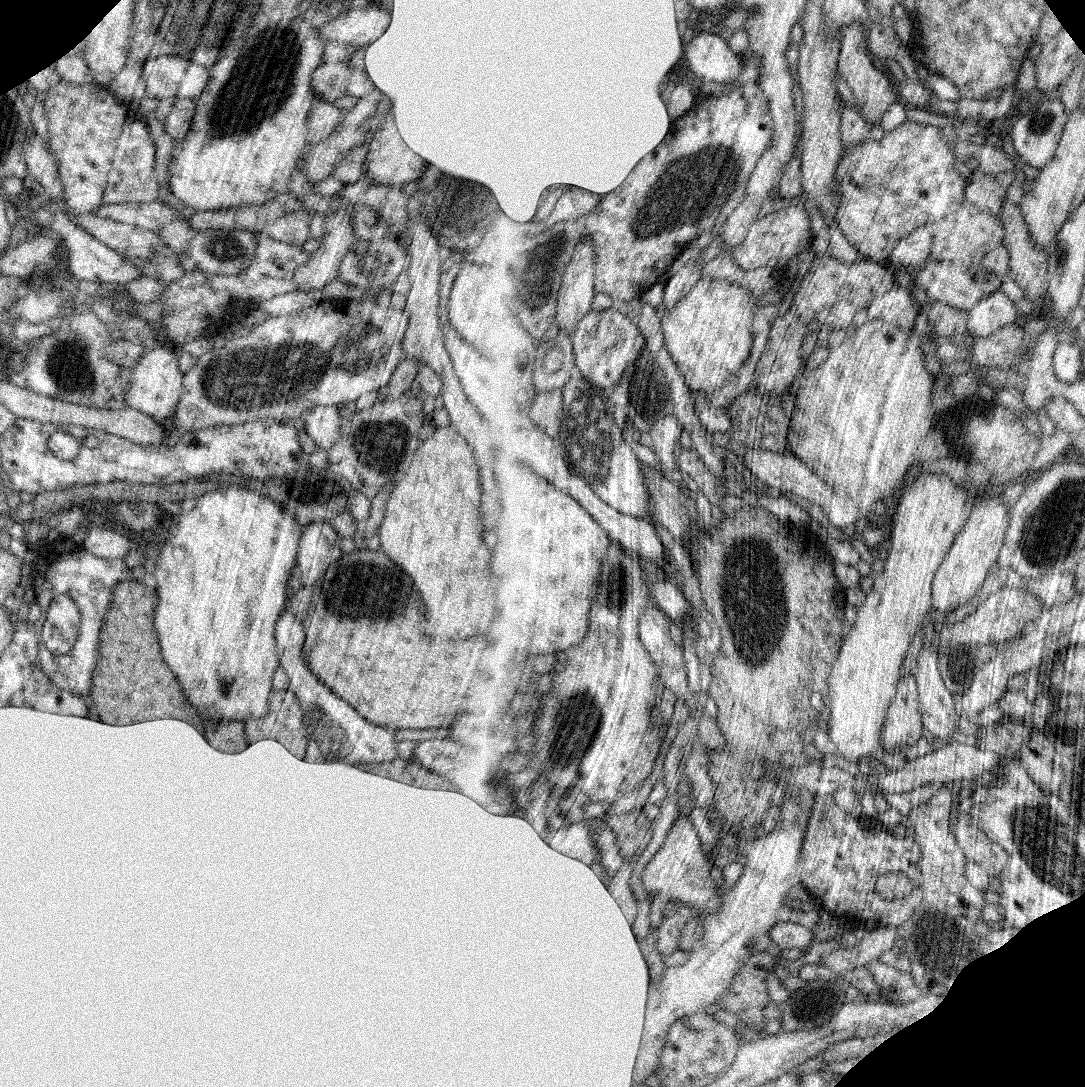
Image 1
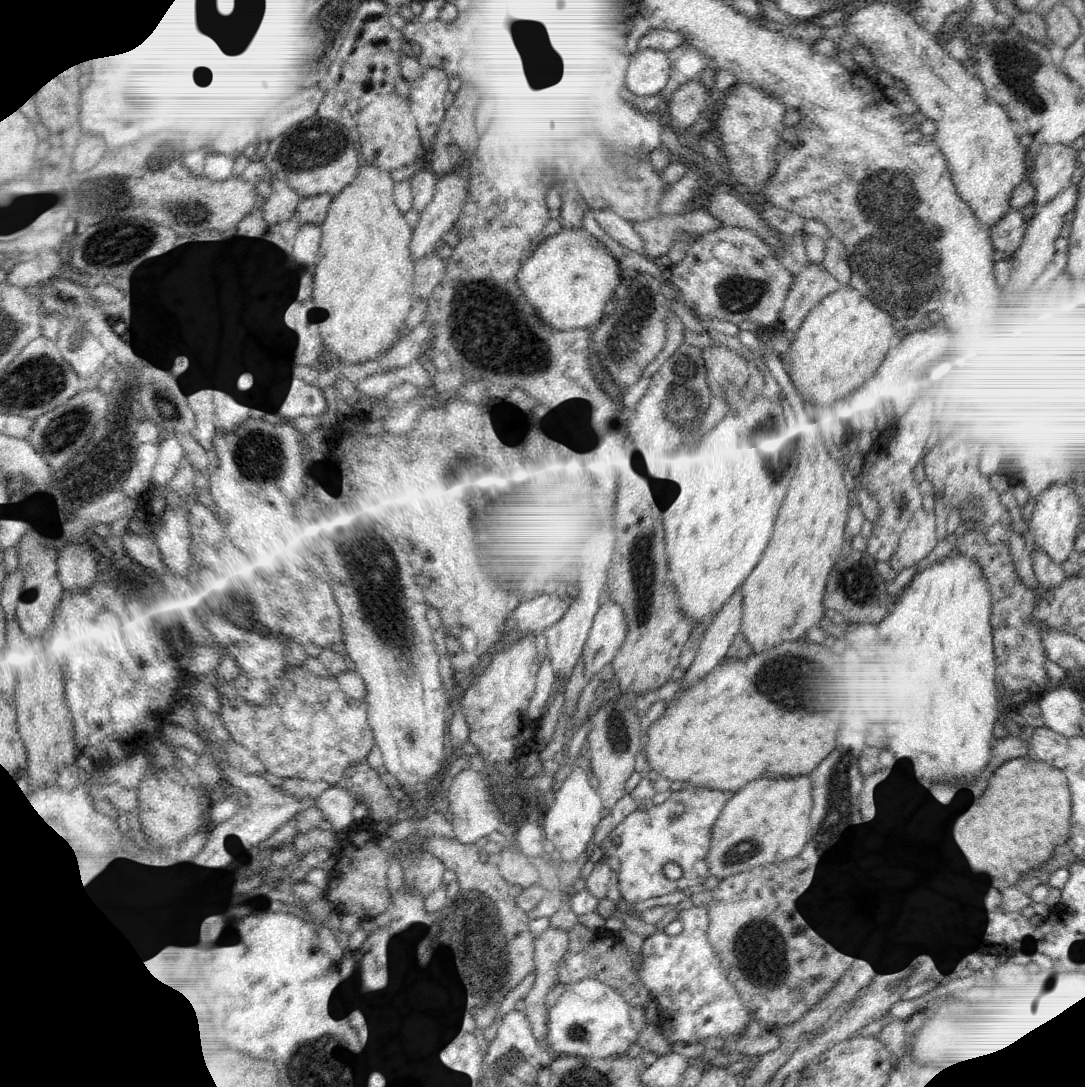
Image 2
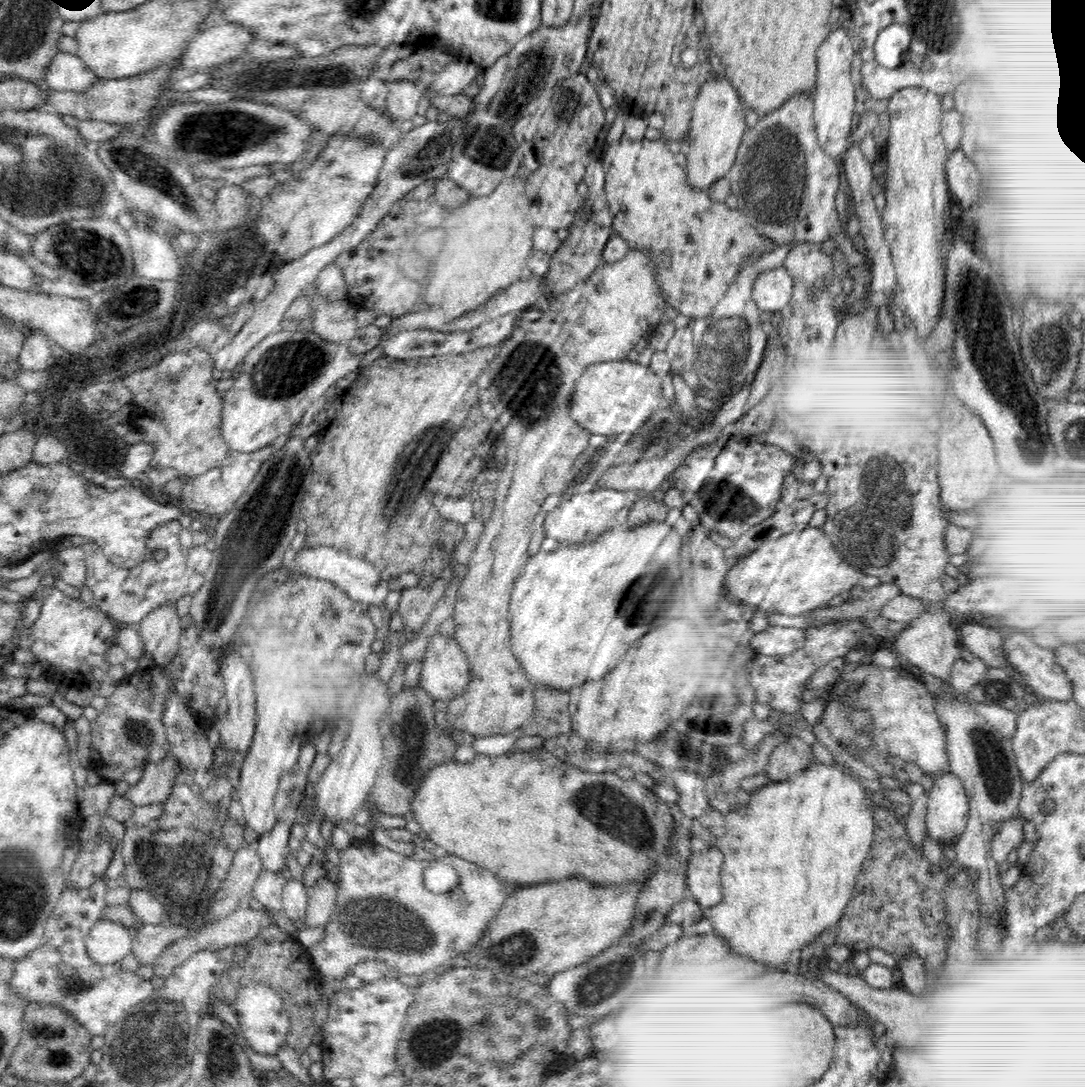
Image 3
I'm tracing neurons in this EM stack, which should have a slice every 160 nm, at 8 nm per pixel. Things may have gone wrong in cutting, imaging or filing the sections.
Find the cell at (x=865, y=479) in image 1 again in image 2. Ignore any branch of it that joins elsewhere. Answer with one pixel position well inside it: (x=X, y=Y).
(x=362, y=269)

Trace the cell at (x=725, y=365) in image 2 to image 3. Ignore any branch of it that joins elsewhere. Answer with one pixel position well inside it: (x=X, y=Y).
(x=644, y=511)

